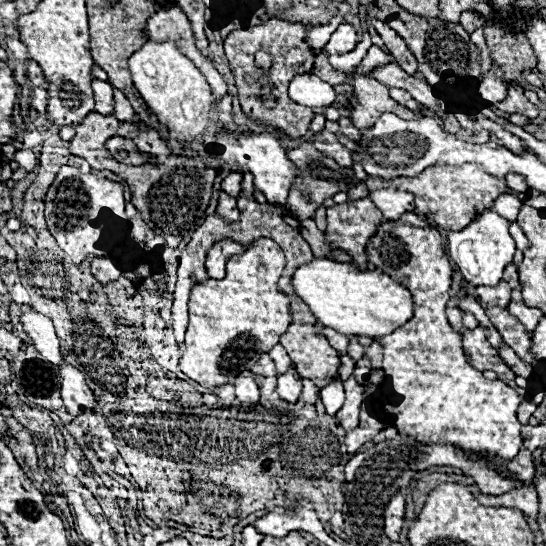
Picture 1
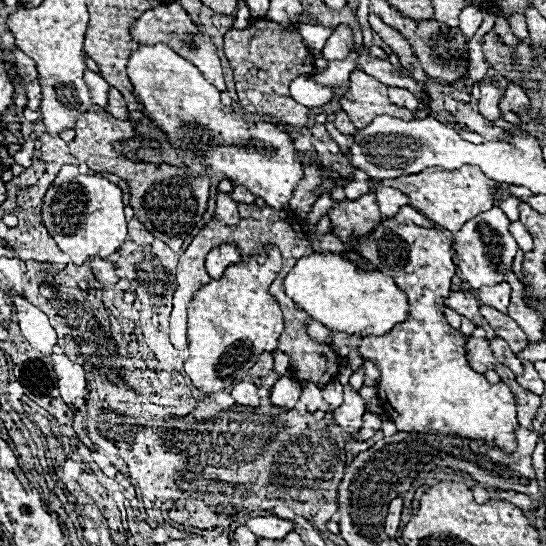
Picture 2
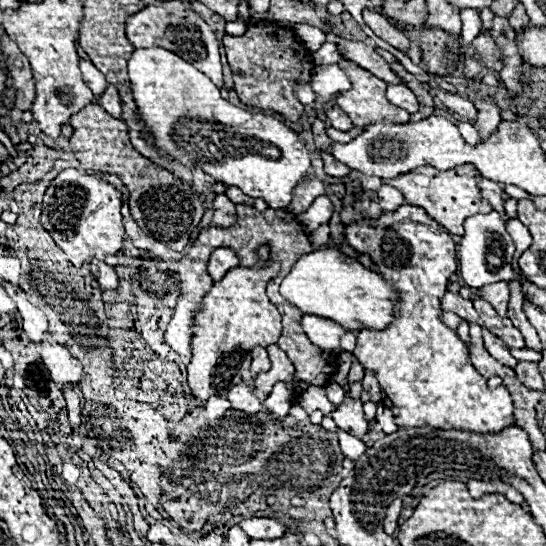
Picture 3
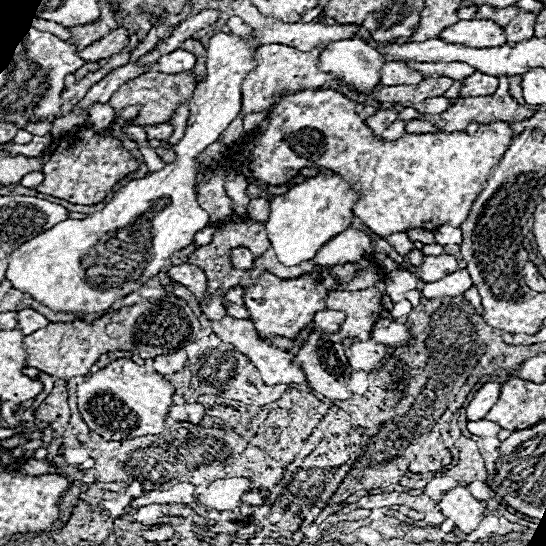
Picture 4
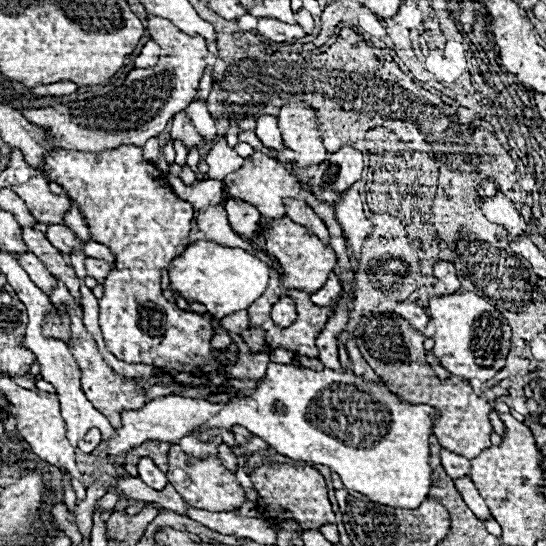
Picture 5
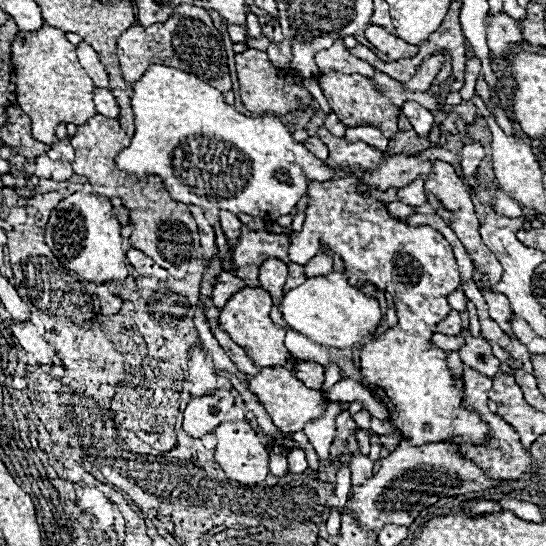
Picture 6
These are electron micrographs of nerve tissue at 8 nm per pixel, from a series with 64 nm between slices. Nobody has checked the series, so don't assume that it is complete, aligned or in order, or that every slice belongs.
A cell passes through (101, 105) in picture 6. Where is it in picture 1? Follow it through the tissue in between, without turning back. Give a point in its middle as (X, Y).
(124, 112)

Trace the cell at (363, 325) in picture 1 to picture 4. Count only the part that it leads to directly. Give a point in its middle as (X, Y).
(317, 210)

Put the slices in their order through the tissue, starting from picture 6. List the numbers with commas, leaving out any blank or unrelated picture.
6, 5, 4, 3, 2, 1

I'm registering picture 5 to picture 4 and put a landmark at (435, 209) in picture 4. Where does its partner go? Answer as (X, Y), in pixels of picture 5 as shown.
(140, 174)

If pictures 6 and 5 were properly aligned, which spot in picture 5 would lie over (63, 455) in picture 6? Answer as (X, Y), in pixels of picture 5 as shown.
(481, 115)

